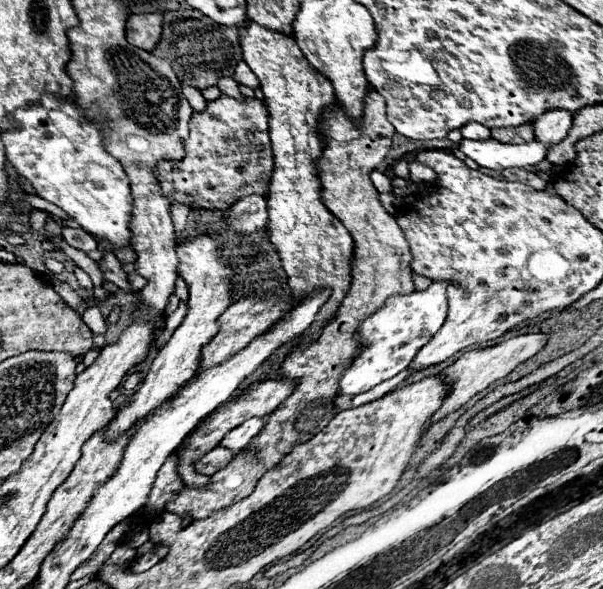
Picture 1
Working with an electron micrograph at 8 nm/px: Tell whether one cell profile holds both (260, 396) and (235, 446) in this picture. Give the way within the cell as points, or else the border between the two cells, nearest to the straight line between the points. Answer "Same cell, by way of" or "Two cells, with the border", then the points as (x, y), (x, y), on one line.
Two cells, with the border (220, 445), (222, 438), (230, 430), (239, 426), (248, 418), (265, 418)

